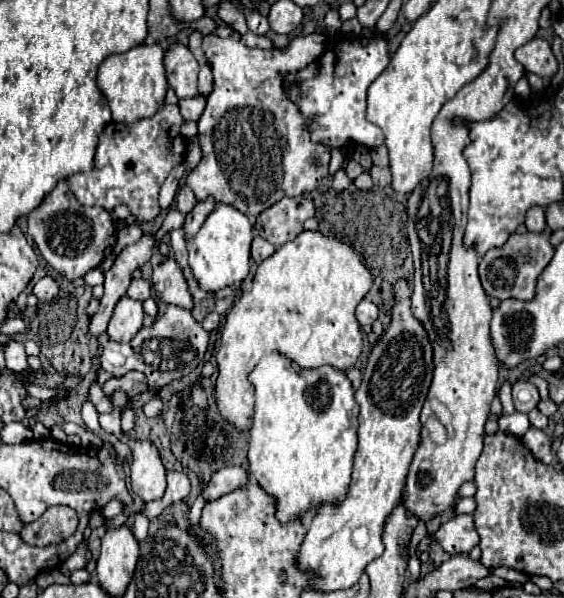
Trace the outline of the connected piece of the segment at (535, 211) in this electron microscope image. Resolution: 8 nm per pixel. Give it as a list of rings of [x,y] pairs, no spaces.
[[[532,206],[526,212],[526,228],[530,232],[542,232],[546,228],[546,216],[544,216],[544,208],[540,206]]]

